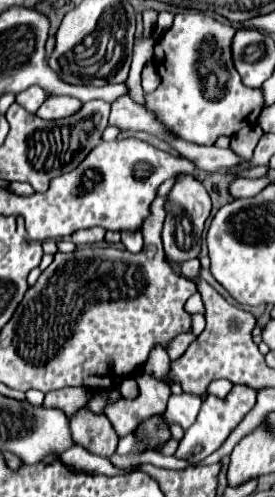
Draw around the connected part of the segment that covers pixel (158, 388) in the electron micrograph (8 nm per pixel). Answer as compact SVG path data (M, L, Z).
M141 373L137 377L137 383L141 393L135 399L121 399L117 403L111 403L109 393L101 393L101 397L107 399L105 415L109 417L119 437L133 433L141 421L163 413L167 399L171 395L171 389L165 383L153 379L147 373Z

